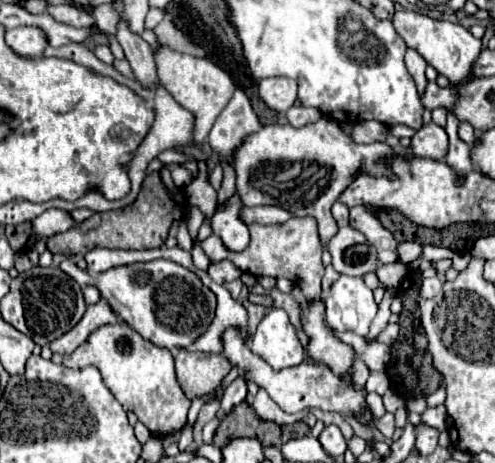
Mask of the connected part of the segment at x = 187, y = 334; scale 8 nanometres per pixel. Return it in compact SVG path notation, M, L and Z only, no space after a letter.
M65 259L59 267L79 285L93 285L99 289L101 297L111 305L119 319L159 347L171 349L191 345L191 341L205 333L207 325L215 317L215 295L199 281L195 273L167 259L111 267L95 275L79 269L73 259Z

